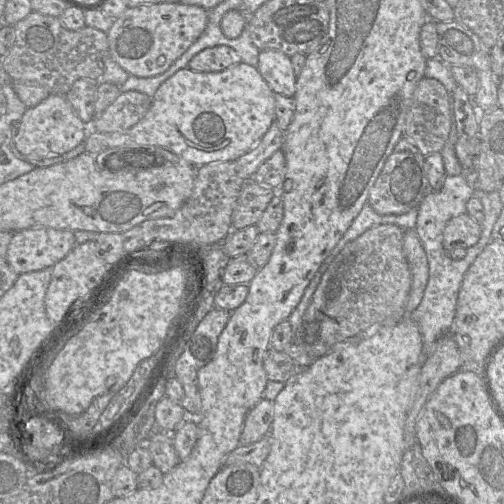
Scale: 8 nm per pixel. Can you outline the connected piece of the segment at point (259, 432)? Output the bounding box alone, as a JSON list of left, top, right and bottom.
[240,397,273,445]

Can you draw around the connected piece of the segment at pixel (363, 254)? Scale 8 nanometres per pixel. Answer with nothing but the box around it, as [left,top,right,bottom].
[294,224,412,360]

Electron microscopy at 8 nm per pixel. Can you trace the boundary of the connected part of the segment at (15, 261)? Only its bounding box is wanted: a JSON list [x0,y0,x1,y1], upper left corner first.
[7,228,76,274]

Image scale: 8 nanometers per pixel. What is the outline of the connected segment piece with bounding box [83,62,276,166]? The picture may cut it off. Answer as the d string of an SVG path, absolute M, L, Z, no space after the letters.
M244 62L221 72L198 72L182 68L164 81L152 97L151 105L133 127L114 133L99 133L89 128L84 140L85 153L96 155L118 147L160 146L174 153L179 161L201 166L212 162L235 161L249 151L276 122L275 93L259 70Z

